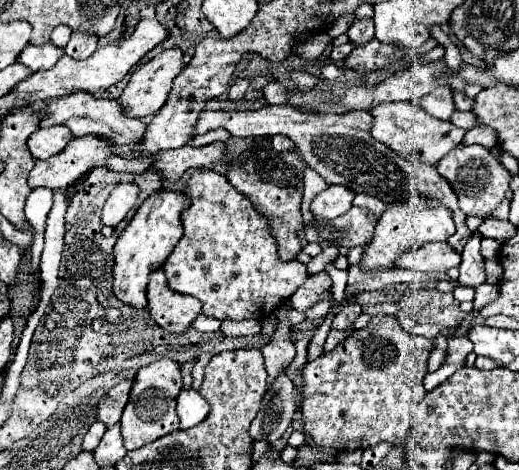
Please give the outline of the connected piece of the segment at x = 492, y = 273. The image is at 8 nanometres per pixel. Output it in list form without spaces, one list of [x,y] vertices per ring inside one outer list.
[[[489,258],[485,260],[485,272],[487,272],[487,283],[499,284],[503,276],[503,266],[497,258]]]

